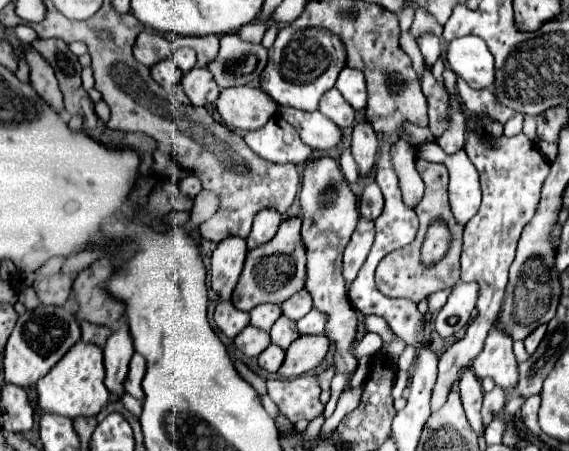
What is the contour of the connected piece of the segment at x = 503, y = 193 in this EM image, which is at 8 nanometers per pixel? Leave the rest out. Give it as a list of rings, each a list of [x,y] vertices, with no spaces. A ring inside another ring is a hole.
[[[458,76],[456,86],[458,86],[458,96],[464,102],[464,106],[470,112],[474,112],[474,120],[470,120],[470,124],[468,124],[466,154],[468,154],[470,162],[476,166],[476,170],[480,174],[480,186],[482,186],[482,206],[480,206],[478,214],[464,228],[462,282],[476,282],[480,286],[480,290],[478,290],[478,302],[476,302],[478,316],[466,328],[466,336],[462,340],[454,342],[440,356],[438,380],[436,380],[436,386],[432,392],[432,400],[430,400],[432,412],[440,410],[440,406],[446,402],[450,390],[454,388],[454,384],[460,376],[460,370],[468,368],[472,358],[476,358],[476,354],[480,354],[480,350],[484,348],[486,334],[488,334],[492,322],[496,320],[502,300],[504,300],[504,290],[508,284],[508,268],[514,262],[518,238],[520,238],[524,226],[536,214],[536,206],[538,206],[540,194],[542,194],[542,184],[550,170],[550,162],[546,162],[542,158],[542,154],[538,152],[534,142],[530,142],[526,138],[526,134],[518,134],[512,138],[502,136],[502,138],[492,140],[484,132],[484,128],[480,126],[480,114],[488,114],[492,120],[496,120],[500,124],[504,124],[508,118],[512,118],[512,114],[516,114],[514,110],[508,110],[508,106],[504,108],[504,106],[500,106],[500,102],[496,102],[496,94],[492,94],[492,88],[472,90],[460,76]]]

